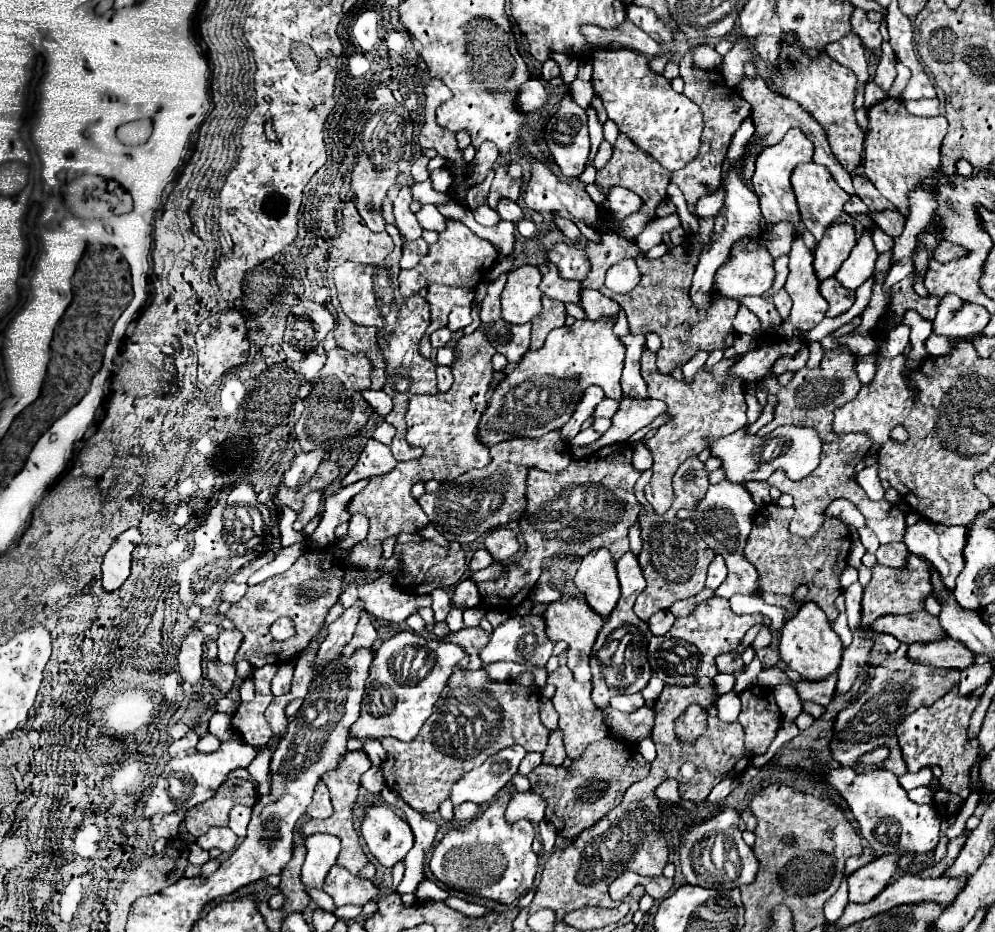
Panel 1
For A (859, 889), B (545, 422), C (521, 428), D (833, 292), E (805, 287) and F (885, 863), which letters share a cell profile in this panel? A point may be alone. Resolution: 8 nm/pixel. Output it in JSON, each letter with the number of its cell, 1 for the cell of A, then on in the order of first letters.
{"A":1,"B":2,"C":2,"D":3,"E":4,"F":1}

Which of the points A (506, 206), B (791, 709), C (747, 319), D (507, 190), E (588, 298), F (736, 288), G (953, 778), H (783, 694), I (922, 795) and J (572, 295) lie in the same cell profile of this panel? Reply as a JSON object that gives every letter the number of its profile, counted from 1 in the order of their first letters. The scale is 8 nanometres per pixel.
{"A":1,"B":2,"C":3,"D":4,"E":5,"F":6,"G":7,"H":2,"I":8,"J":9}

